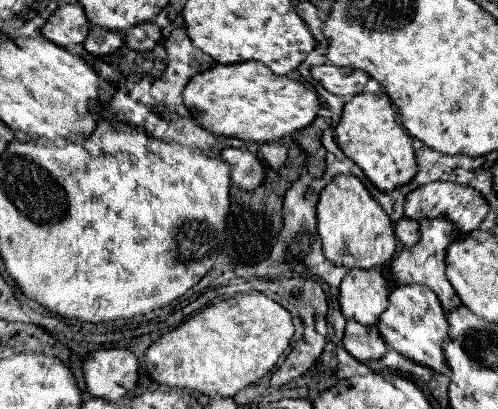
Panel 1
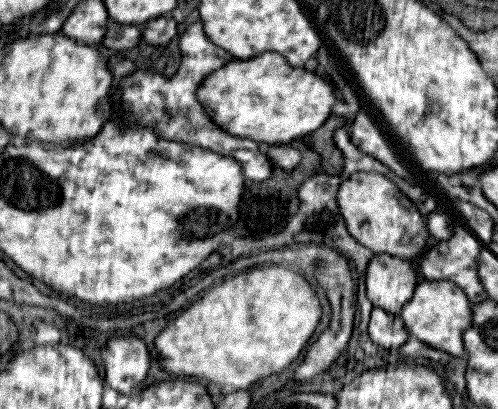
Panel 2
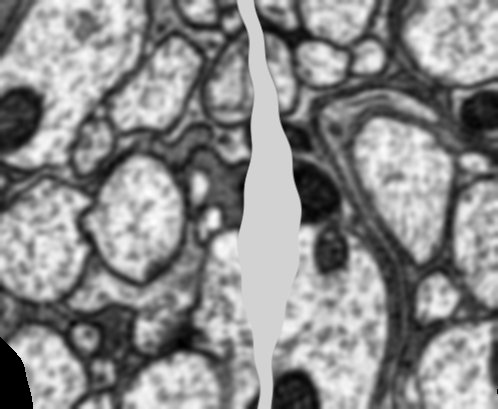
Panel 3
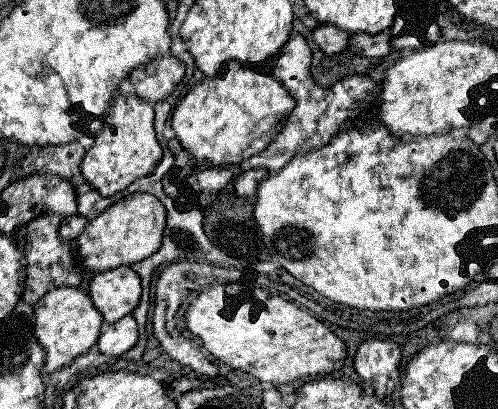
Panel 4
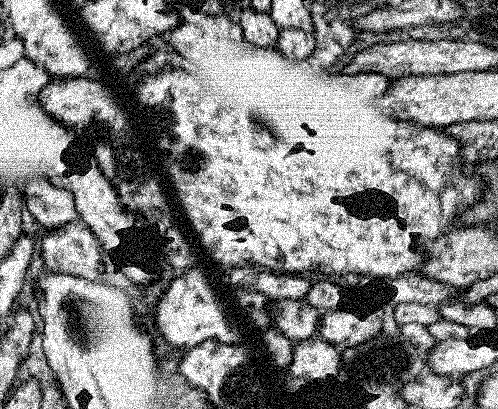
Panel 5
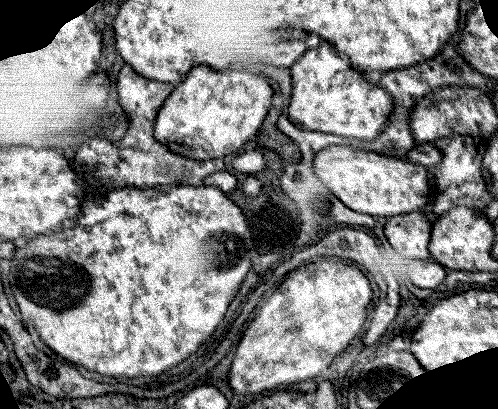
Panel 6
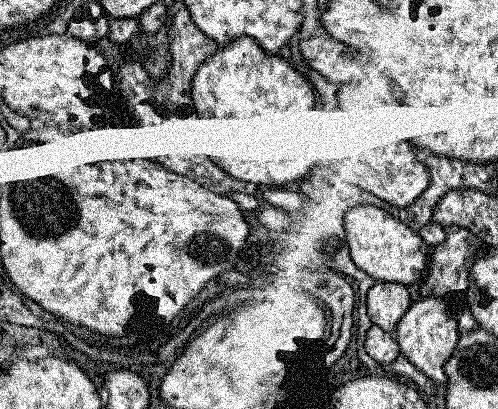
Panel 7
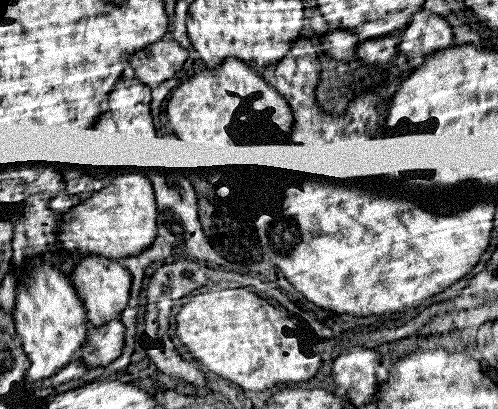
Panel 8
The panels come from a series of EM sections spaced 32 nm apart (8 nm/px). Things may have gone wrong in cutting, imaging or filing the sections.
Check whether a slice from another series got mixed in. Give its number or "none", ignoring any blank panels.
5

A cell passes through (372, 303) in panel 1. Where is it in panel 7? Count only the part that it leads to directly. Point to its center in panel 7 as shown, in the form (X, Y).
(387, 304)

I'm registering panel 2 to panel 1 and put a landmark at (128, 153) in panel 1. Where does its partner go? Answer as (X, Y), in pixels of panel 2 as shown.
(132, 153)

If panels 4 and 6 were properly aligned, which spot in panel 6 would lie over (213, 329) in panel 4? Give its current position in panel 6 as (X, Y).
(348, 303)

